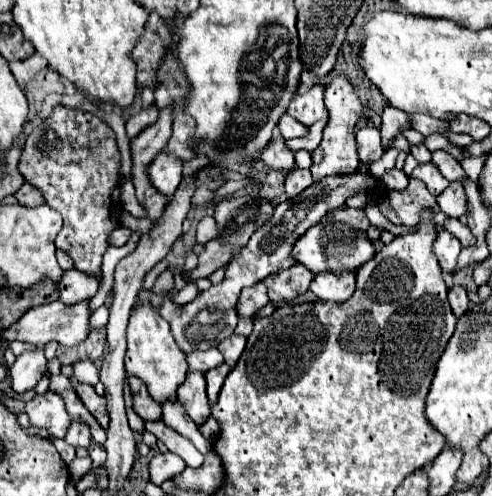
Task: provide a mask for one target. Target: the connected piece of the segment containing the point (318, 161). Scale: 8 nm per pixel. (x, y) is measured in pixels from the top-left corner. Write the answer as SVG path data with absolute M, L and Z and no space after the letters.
M331 73L329 77L331 79L329 79L329 83L325 87L325 105L327 105L327 111L331 115L329 115L329 123L323 129L323 141L313 153L313 165L311 165L313 183L321 183L325 177L331 177L331 175L347 175L347 173L357 171L359 155L357 155L353 129L355 129L355 123L361 117L370 118L375 127L381 127L382 125L380 115L367 109L367 107L363 107L361 99L355 95L353 83L349 81L349 77L345 73Z

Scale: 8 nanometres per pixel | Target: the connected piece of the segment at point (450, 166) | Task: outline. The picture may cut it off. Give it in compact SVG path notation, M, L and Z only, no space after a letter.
M435 151L431 161L437 165L437 169L441 171L441 175L447 181L459 181L461 183L461 181L467 181L469 179L467 173L463 171L463 167L459 165L459 161L455 157L451 157L449 153L445 153L445 151Z

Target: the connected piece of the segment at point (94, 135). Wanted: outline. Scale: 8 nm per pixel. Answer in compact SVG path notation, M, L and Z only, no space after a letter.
M55 107L53 113L31 131L19 159L19 171L25 181L39 187L47 205L63 217L63 229L55 239L57 249L67 251L75 269L97 281L101 281L101 263L109 249L109 235L121 225L119 165L121 155L113 129L97 115L67 107Z

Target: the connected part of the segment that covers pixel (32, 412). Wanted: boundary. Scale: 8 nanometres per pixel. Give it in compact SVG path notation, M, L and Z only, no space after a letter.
M51 391L43 395L35 395L31 401L27 401L25 411L29 415L29 421L33 427L45 427L51 431L53 437L65 437L71 417L65 411L63 399Z

